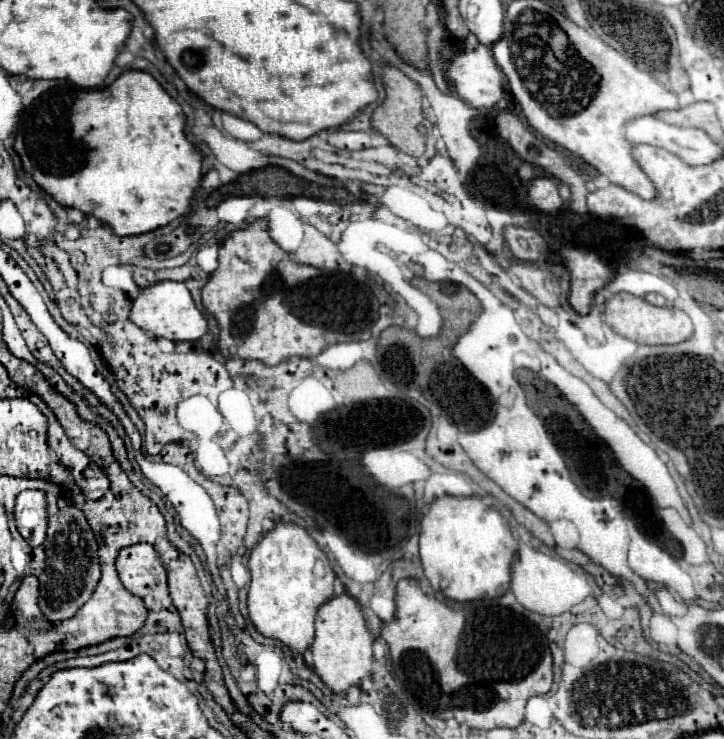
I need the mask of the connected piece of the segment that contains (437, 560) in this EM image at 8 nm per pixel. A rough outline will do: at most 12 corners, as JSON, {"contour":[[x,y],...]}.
{"contour":[[480,497],[422,517],[432,587],[466,603],[510,589],[518,541]]}

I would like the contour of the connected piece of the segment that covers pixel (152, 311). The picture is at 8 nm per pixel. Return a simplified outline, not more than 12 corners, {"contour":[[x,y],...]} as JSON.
{"contour":[[162,281],[130,321],[154,337],[198,341],[208,319],[184,283]]}

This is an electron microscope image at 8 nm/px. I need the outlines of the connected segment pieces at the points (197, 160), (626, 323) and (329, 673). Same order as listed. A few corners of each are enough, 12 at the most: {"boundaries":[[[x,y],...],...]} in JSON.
{"boundaries":[[[146,71],[60,83],[14,149],[60,205],[140,235],[190,211],[202,153]],[[630,293],[604,305],[604,319],[638,345],[676,345],[692,319]],[[346,591],[318,607],[310,647],[334,693],[372,671],[372,641]]]}

